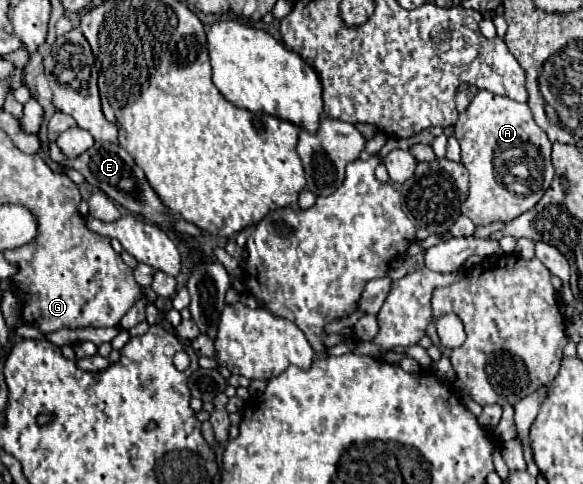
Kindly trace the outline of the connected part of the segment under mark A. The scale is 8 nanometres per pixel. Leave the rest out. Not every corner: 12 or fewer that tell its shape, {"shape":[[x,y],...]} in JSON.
{"shape":[[479,90],[455,138],[477,227],[531,210],[553,180],[527,104]]}

